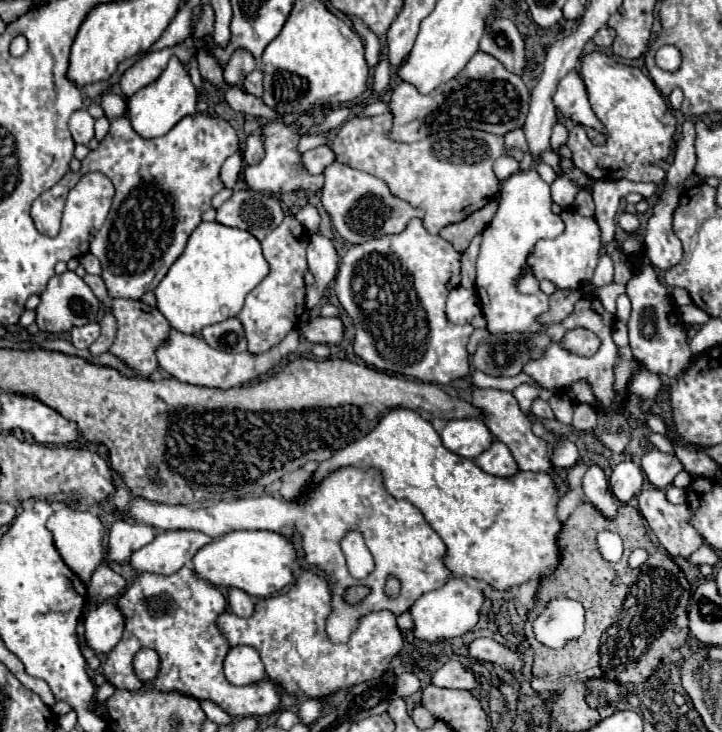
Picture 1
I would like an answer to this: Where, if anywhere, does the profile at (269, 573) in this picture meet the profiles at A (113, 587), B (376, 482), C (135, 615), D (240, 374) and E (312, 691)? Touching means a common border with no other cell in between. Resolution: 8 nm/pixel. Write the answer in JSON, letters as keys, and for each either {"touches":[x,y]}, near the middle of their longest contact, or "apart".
{"A":"apart","B":{"touches":[255,529]},"C":{"touches":[206,581]},"D":"apart","E":{"touches":[277,593]}}

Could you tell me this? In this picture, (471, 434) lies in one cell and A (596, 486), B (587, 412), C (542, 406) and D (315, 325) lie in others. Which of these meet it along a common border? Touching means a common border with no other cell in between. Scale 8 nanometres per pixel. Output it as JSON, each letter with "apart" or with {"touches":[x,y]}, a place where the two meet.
{"A":"apart","B":"apart","C":"apart","D":"apart"}

